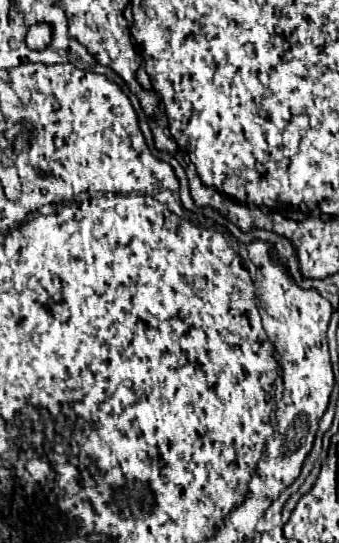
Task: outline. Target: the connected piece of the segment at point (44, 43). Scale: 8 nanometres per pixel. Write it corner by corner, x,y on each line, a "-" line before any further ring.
37,22
27,28
25,44
31,50
45,50
51,44
51,26
47,22

